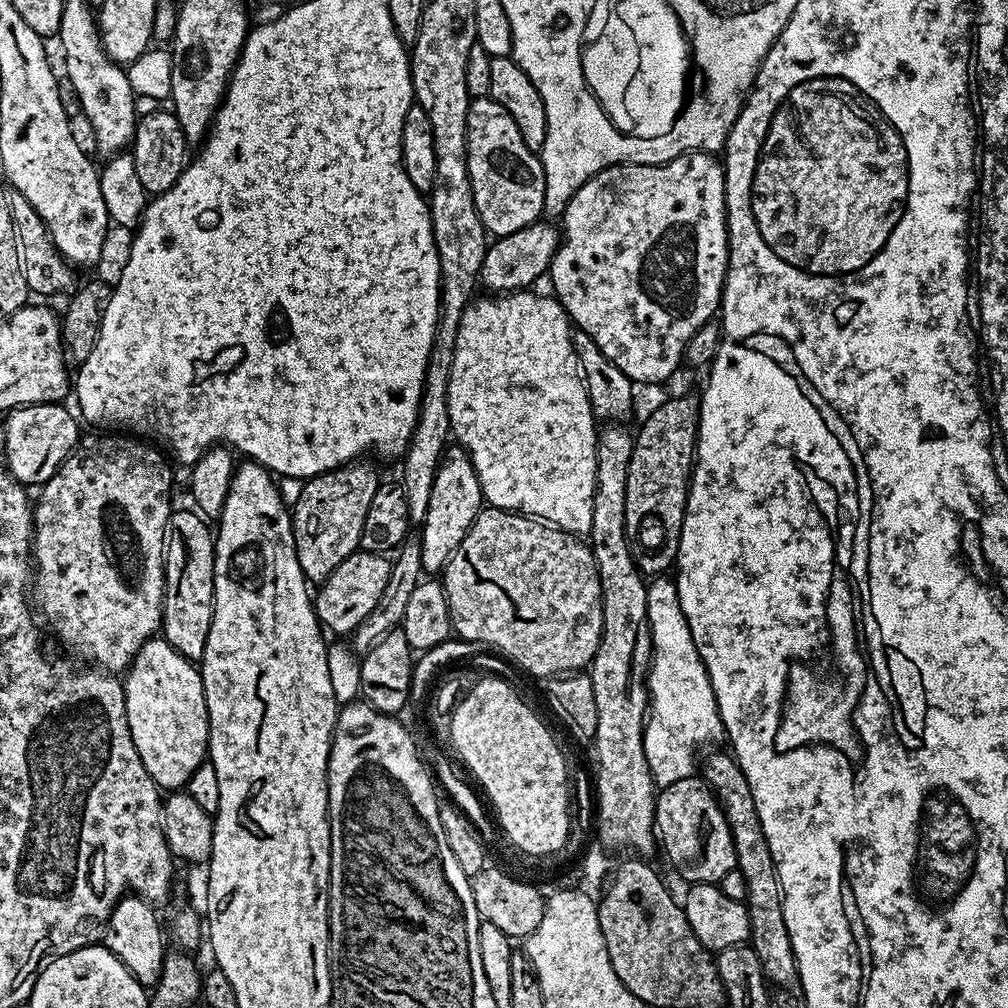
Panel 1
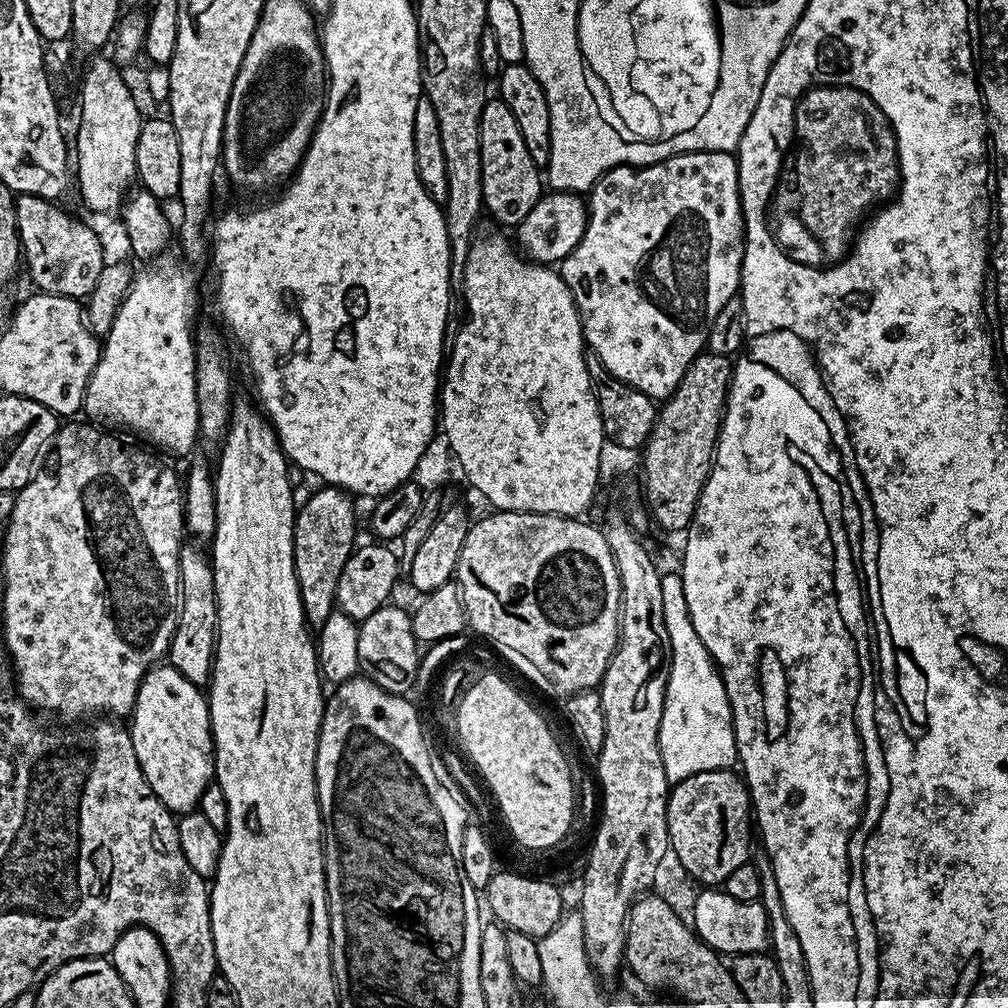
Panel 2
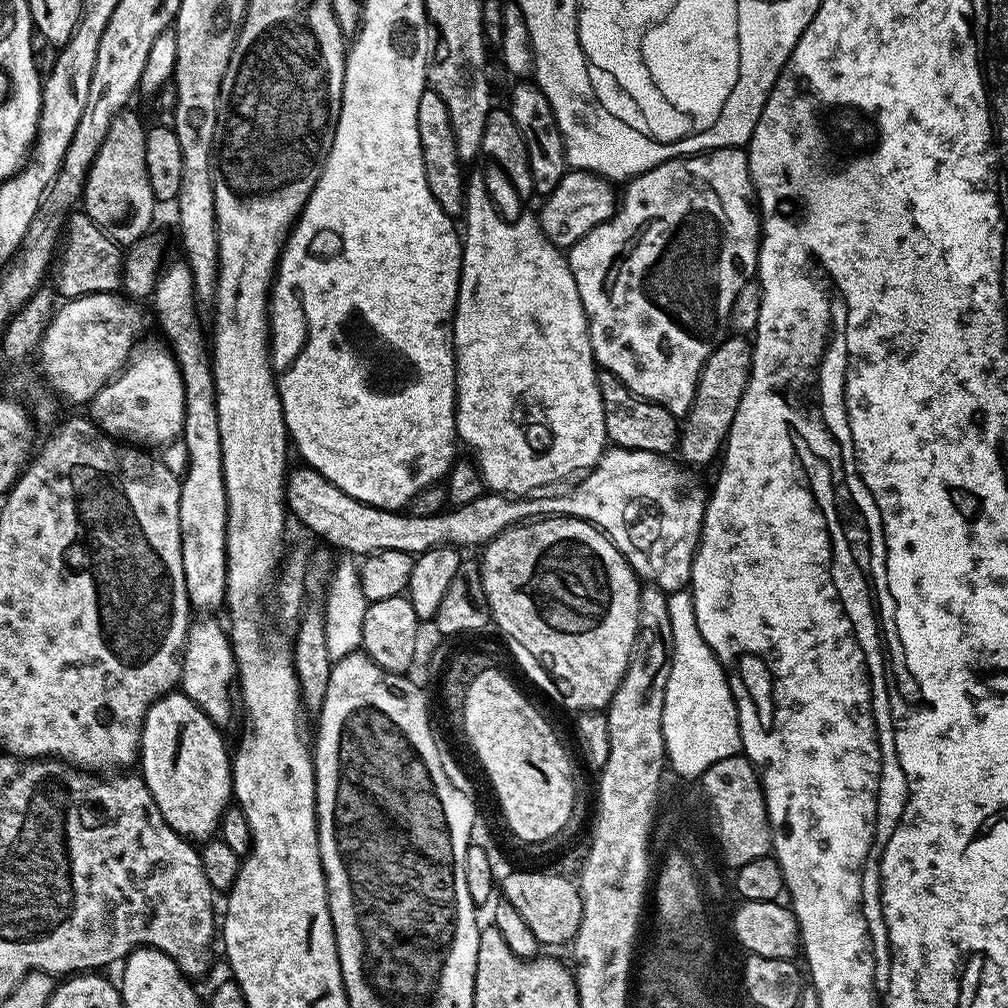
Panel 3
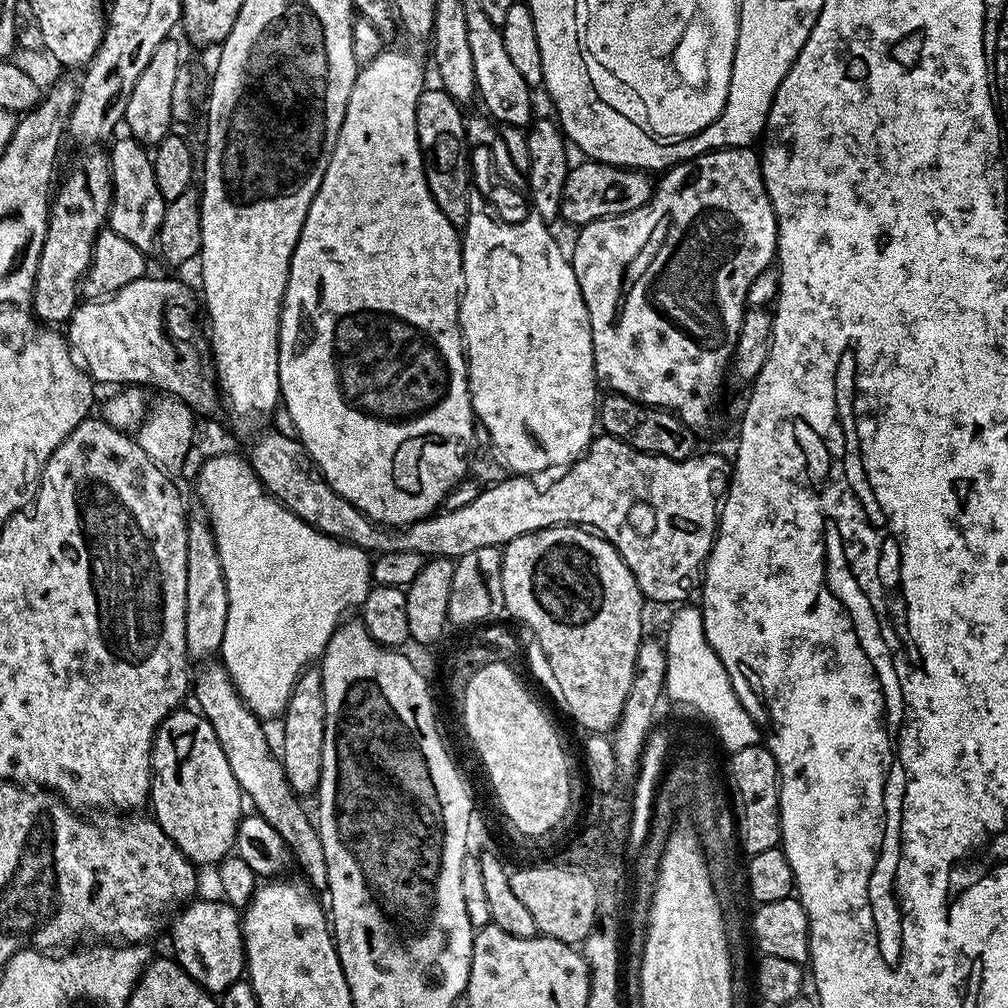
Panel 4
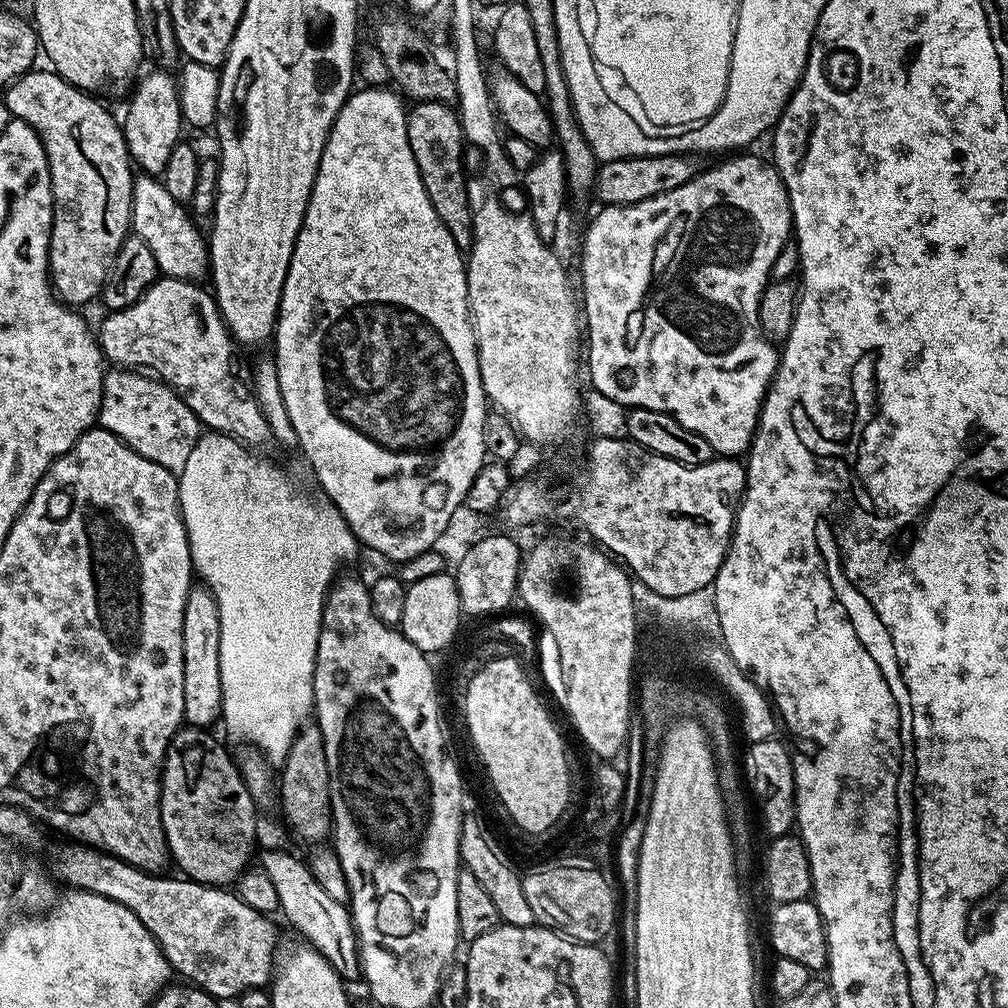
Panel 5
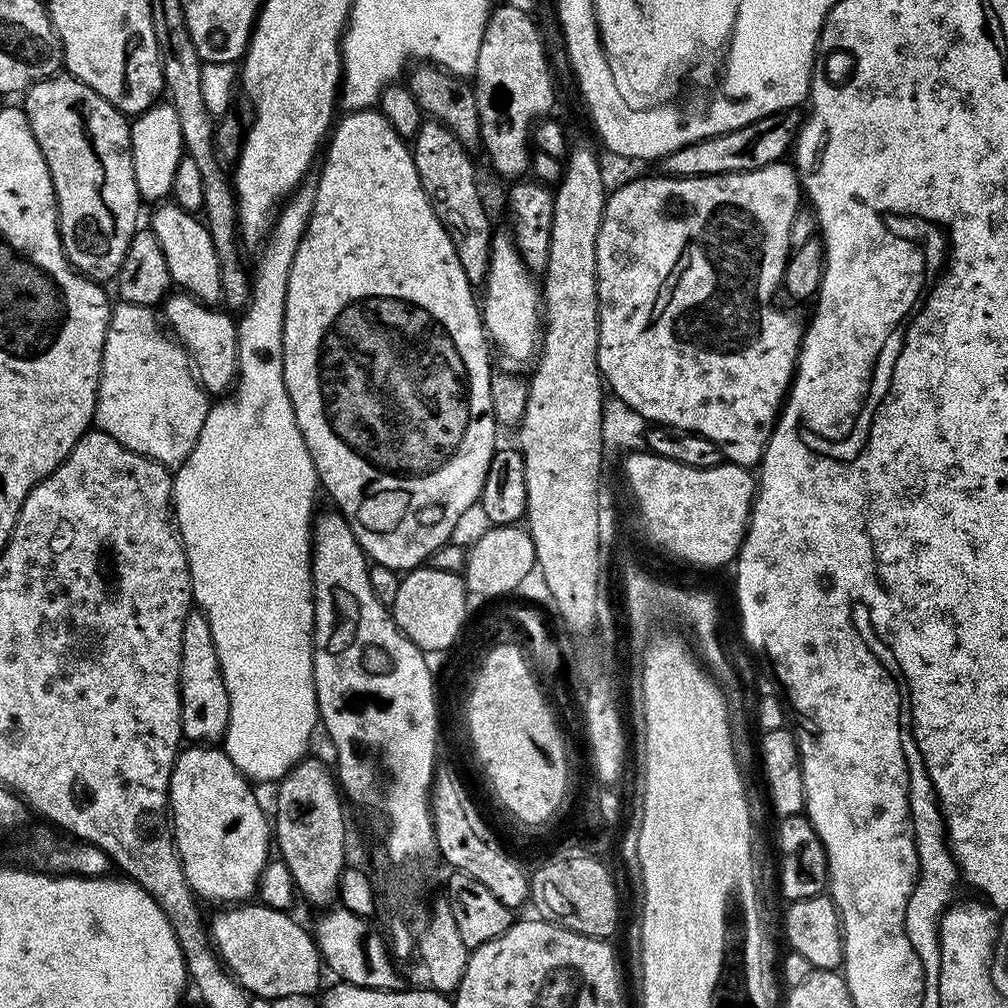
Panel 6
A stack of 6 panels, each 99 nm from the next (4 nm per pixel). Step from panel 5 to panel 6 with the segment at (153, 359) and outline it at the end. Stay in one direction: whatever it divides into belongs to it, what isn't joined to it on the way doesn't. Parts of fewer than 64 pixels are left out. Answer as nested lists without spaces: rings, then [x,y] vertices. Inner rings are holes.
[[[187,294],[169,295],[162,305],[162,311],[163,323],[170,329],[176,343],[181,344],[188,353],[204,391],[216,398],[223,397],[235,385],[238,375],[237,321],[231,320],[227,311],[203,304]]]

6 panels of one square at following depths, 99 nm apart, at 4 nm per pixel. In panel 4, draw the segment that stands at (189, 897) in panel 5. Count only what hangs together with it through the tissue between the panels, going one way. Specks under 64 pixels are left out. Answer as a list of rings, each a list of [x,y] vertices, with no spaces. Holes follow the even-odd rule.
[[[193,899],[172,920],[172,948],[180,969],[205,991],[218,996],[243,977],[246,966],[241,913],[224,900]]]

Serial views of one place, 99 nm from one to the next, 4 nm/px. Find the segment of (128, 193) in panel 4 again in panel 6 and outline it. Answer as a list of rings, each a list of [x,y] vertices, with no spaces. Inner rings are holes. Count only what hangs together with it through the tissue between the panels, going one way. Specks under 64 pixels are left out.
[[[164,202],[153,208],[156,209],[152,212],[150,230],[158,238],[162,254],[166,254],[166,266],[170,266],[173,285],[181,293],[190,295],[203,304],[219,305],[222,300],[222,274],[207,223],[193,213],[182,210],[175,202]]]

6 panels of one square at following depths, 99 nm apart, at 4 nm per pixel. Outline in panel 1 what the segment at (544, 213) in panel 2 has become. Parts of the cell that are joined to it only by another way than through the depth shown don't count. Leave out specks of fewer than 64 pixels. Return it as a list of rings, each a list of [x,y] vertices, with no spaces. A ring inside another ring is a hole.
[[[541,218],[535,224],[526,226],[522,230],[514,230],[514,234],[495,237],[489,243],[486,250],[486,258],[482,262],[480,271],[480,284],[483,285],[489,293],[507,294],[528,290],[533,287],[532,284],[540,275],[547,273],[552,267],[554,254],[560,248],[562,232],[559,227],[556,228],[547,219]]]

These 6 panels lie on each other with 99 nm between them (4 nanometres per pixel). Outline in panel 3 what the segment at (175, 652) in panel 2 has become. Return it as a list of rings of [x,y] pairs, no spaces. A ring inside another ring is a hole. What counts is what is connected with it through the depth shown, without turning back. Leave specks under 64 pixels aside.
[[[204,614],[199,618],[200,620],[193,619],[188,625],[188,636],[184,639],[184,650],[180,653],[180,683],[178,685],[179,691],[186,694],[186,698],[190,698],[190,702],[194,702],[194,706],[198,706],[198,710],[202,710],[210,718],[210,722],[217,726],[224,726],[224,723],[232,716],[232,704],[234,708],[234,685],[237,683],[236,678],[236,659],[232,653],[232,642],[229,636],[229,633],[226,631],[225,625],[224,628],[222,625],[216,621],[217,617],[212,614]]]

